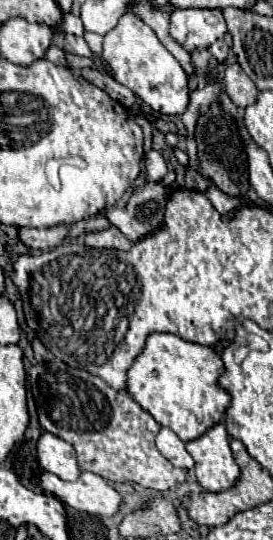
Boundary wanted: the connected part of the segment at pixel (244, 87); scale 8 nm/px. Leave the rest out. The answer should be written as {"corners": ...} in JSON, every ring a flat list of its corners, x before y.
{"corners":[[231,63,225,67,225,75,223,75,223,83,225,83,225,91,231,97,231,101,237,107,247,107,251,103,257,101,257,87,253,85,253,81,245,75,245,71,241,69,239,63]]}

